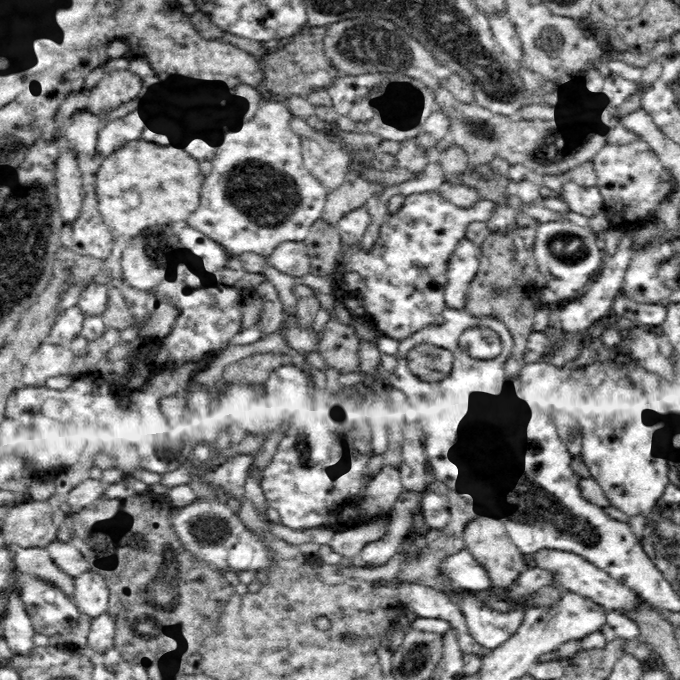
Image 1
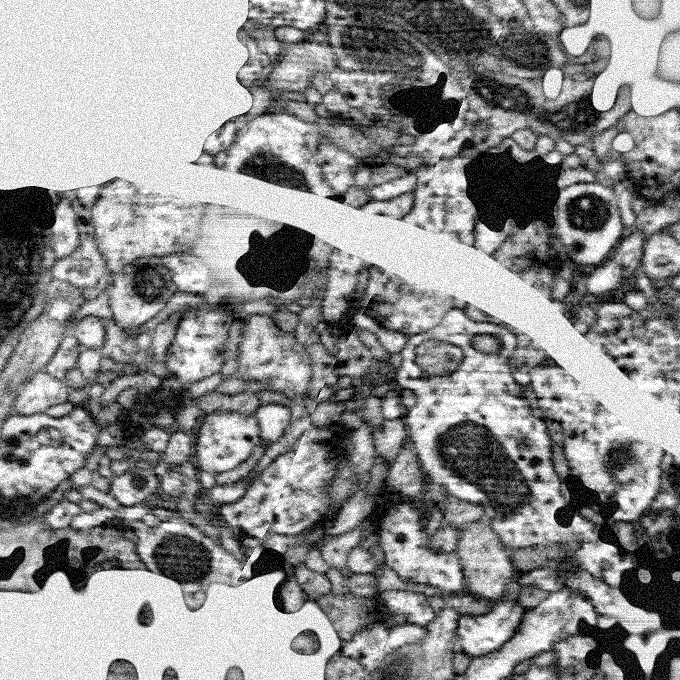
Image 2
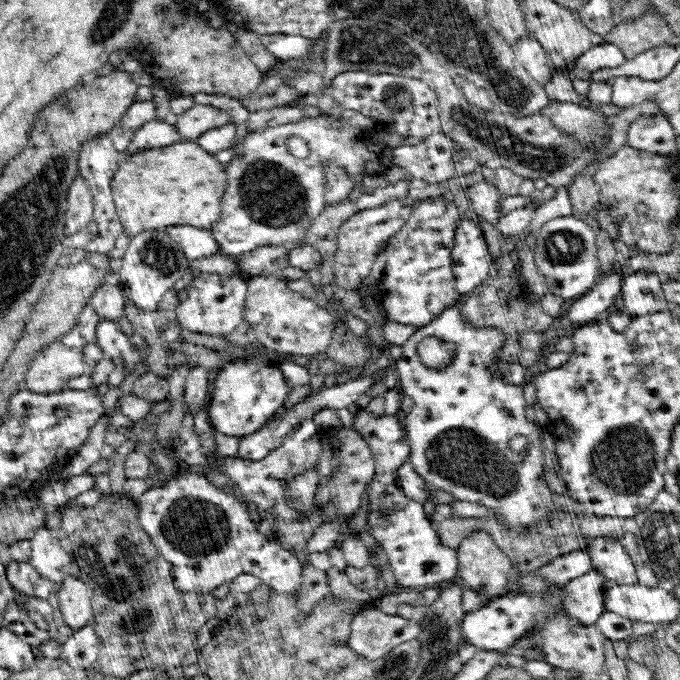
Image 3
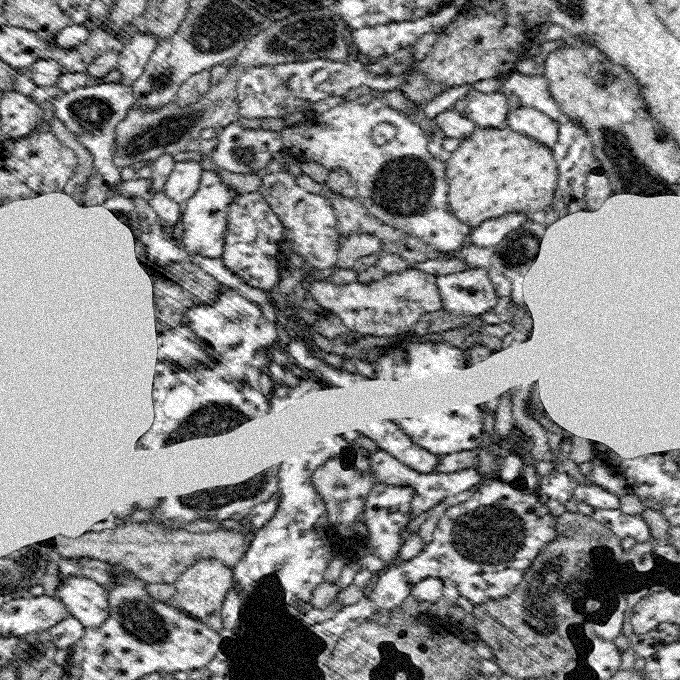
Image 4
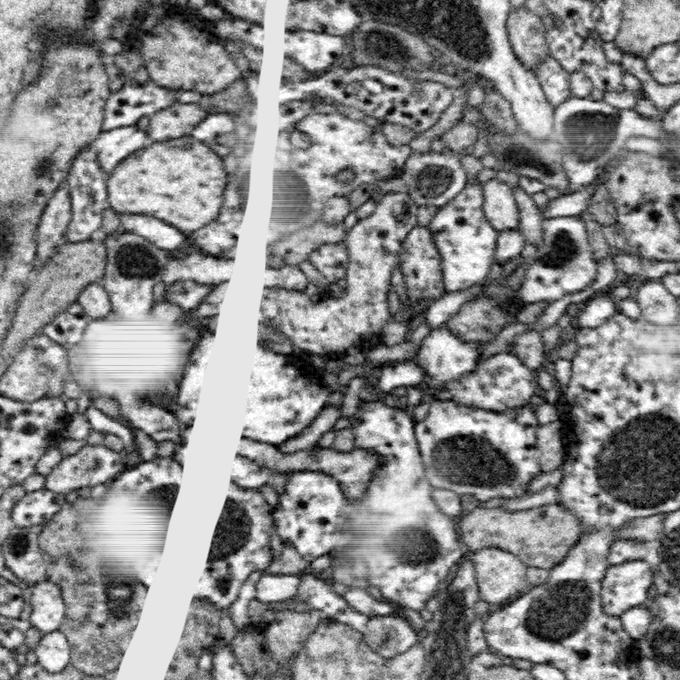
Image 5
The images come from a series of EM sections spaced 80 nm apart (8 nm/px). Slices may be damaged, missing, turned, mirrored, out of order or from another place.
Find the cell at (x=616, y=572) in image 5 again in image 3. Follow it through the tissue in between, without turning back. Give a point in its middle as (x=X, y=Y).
(x=583, y=601)

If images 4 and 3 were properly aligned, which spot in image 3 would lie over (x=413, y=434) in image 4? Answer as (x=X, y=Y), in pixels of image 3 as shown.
(x=272, y=417)

